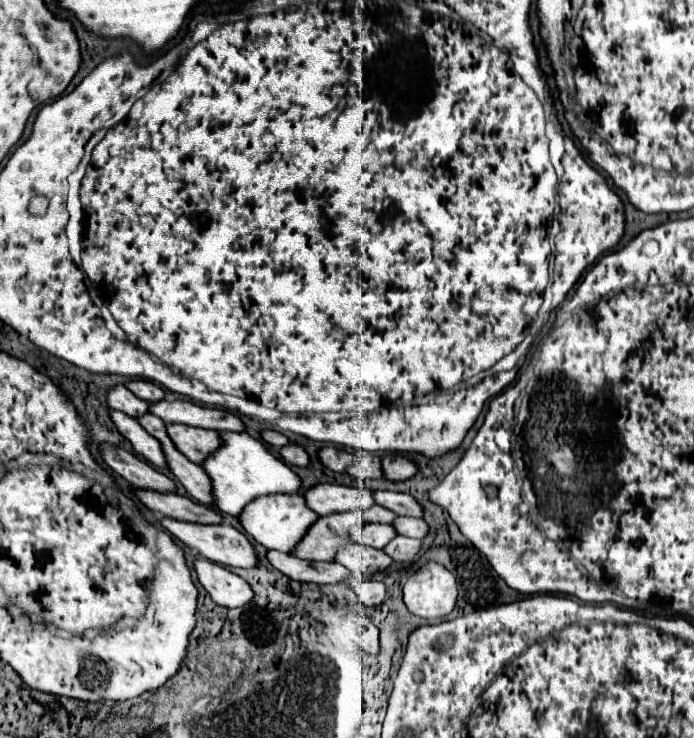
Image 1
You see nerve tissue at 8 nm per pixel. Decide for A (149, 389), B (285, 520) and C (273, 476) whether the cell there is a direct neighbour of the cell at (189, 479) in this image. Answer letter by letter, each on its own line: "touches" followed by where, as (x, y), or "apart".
A: apart
B: apart
C: touches (211, 483)

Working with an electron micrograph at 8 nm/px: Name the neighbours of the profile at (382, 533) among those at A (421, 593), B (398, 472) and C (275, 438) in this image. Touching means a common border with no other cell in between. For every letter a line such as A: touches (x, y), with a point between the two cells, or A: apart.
A: apart
B: apart
C: apart

